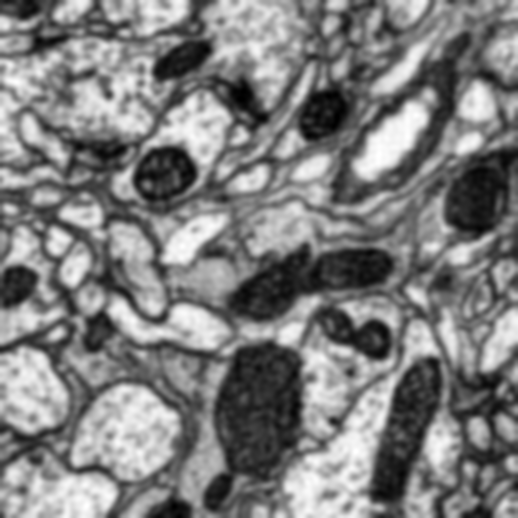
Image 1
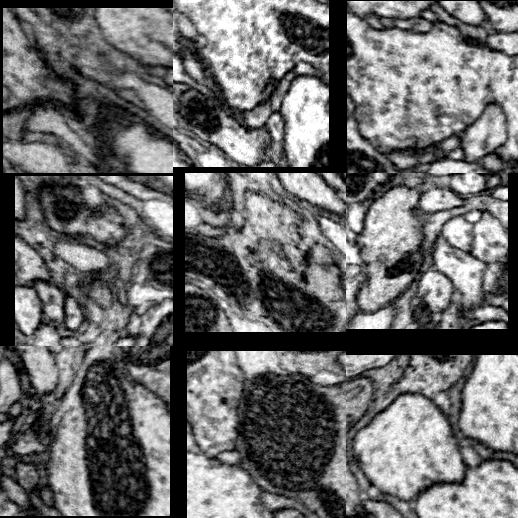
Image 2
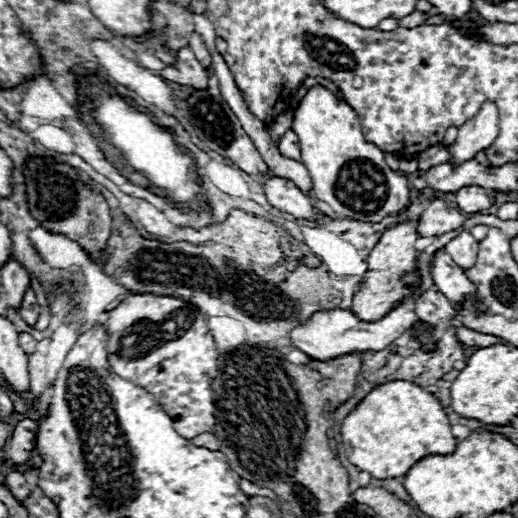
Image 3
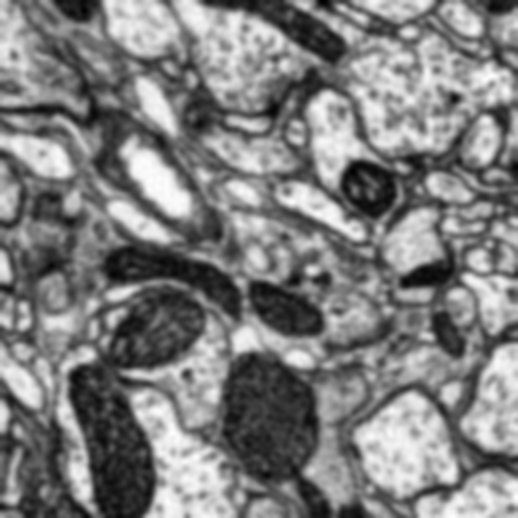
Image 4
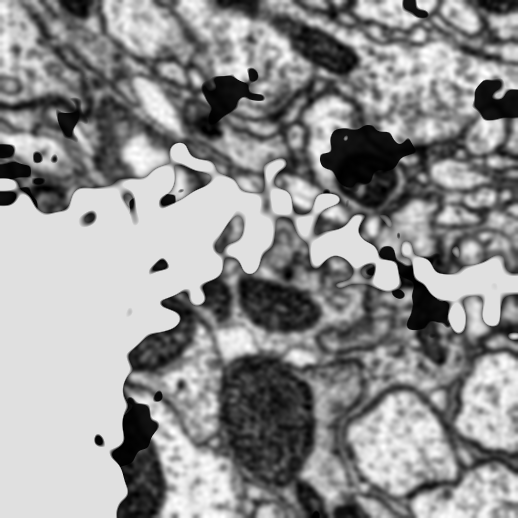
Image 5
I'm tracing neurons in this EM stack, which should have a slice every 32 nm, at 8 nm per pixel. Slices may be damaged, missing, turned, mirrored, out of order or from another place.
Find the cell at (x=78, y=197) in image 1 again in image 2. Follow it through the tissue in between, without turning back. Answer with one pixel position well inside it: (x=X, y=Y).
(x=434, y=200)

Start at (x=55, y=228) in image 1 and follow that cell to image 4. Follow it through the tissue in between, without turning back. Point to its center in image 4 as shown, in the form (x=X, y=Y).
(x=478, y=259)

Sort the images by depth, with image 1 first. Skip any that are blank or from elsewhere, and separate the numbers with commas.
1, 3, 2, 5, 4

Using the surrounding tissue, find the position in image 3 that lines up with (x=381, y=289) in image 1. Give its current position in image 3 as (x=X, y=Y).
(x=138, y=289)

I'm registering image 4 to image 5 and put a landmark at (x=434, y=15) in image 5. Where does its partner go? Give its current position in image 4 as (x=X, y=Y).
(x=429, y=14)

